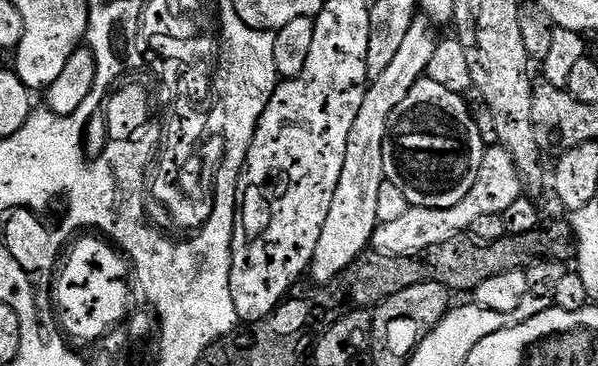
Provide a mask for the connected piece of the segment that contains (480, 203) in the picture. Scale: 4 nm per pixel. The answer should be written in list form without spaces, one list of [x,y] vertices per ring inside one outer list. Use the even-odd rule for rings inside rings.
[[[493,144],[486,149],[483,164],[479,168],[477,183],[455,204],[455,208],[423,208],[415,206],[396,220],[387,220],[380,223],[373,231],[372,249],[379,254],[391,256],[407,256],[416,258],[421,251],[431,248],[435,244],[443,244],[452,238],[462,237],[479,220],[479,216],[502,215],[504,210],[510,208],[515,200],[523,197],[523,183],[518,174],[515,160],[500,144]]]

